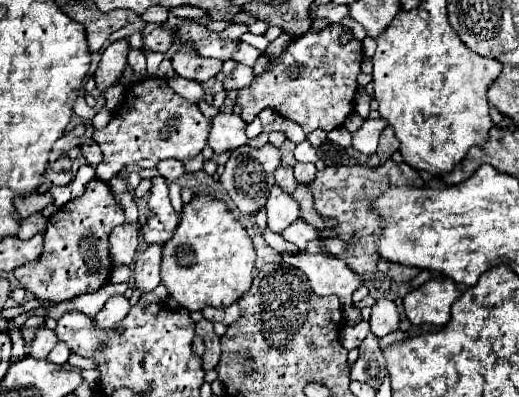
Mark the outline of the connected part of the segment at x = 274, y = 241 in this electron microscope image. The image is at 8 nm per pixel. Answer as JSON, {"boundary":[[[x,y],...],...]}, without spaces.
{"boundary":[[[265,228],[263,238],[265,238],[265,242],[267,242],[273,250],[277,250],[277,252],[281,252],[281,250],[283,250],[283,252],[293,252],[293,250],[299,250],[297,246],[293,246],[293,244],[289,244],[289,242],[285,242],[281,234],[273,234],[269,228]]]}

